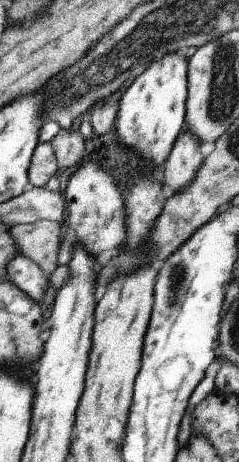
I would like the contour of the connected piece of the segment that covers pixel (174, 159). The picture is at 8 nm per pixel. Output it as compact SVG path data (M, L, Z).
M184 129L176 138L174 148L170 152L166 164L163 164L164 186L170 186L174 194L182 192L198 174L204 157L200 151L201 142L190 132Z

